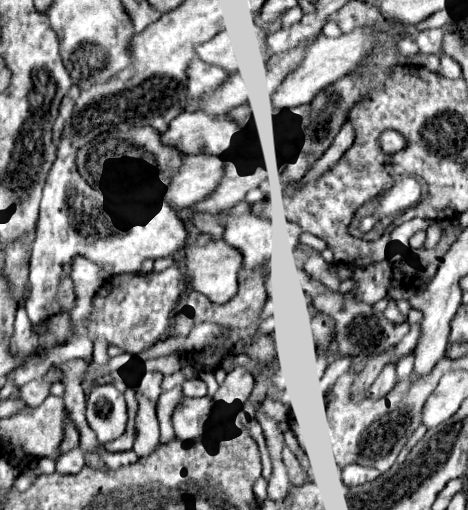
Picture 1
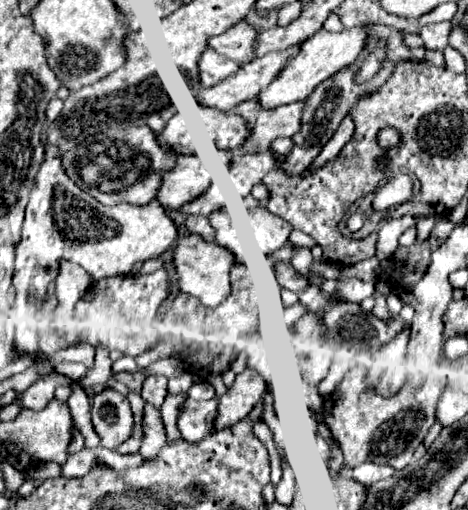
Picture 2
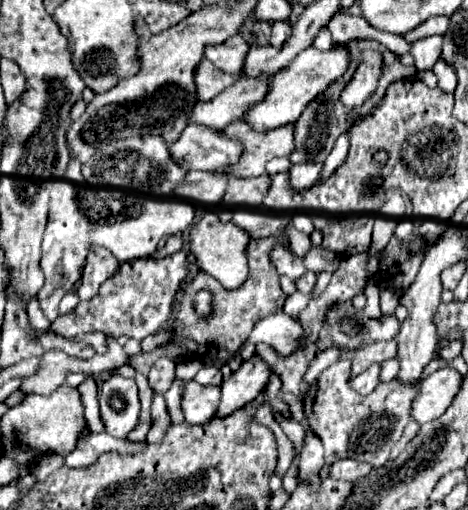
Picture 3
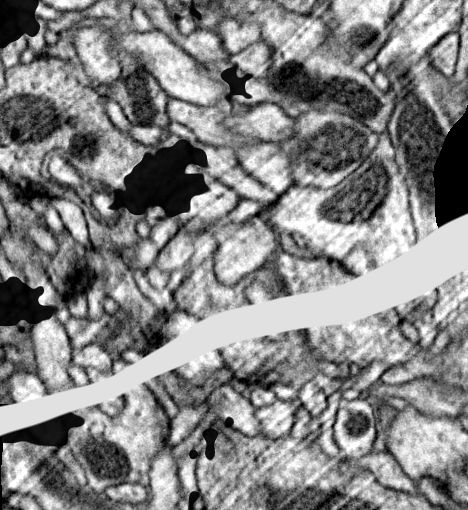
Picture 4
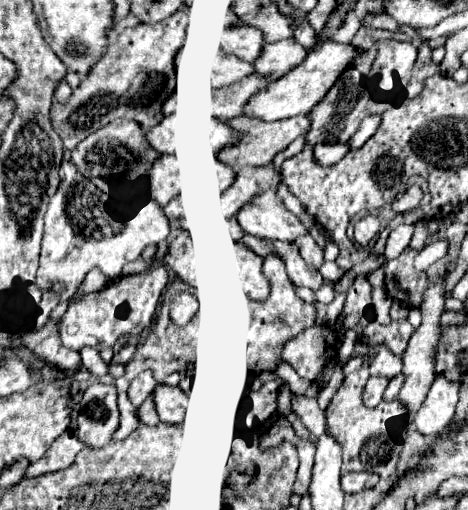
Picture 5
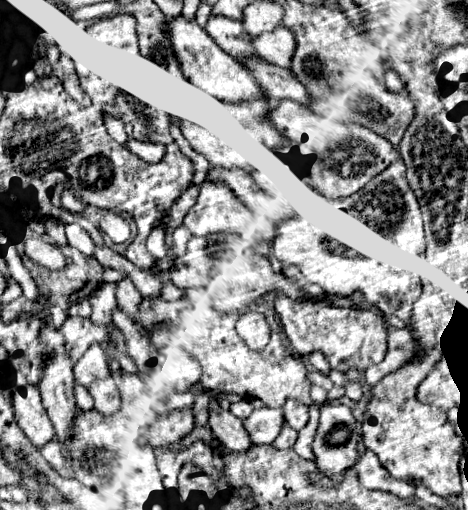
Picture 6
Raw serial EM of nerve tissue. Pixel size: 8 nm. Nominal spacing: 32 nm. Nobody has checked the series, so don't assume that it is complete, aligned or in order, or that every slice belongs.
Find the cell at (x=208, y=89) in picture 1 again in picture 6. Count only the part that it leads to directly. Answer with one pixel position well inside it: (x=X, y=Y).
(x=277, y=47)

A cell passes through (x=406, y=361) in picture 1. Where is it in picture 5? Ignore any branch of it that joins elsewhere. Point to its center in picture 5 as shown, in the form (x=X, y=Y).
(x=394, y=388)

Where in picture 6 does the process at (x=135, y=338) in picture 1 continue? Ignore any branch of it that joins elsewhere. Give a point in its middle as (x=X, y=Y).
(x=352, y=339)

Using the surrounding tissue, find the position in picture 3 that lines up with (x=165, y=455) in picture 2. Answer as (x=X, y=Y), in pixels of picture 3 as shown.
(x=172, y=442)

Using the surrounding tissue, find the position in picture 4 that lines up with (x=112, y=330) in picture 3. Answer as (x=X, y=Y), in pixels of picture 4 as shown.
(x=363, y=357)

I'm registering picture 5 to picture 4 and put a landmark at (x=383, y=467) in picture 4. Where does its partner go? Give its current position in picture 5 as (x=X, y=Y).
(x=65, y=450)

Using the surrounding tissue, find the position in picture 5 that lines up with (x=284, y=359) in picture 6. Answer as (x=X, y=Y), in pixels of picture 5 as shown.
(x=154, y=334)

